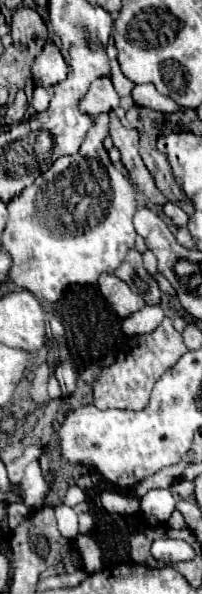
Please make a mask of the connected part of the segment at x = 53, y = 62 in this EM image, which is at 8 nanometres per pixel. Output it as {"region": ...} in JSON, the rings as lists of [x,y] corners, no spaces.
{"region":[[[46,46],[42,50],[42,54],[34,60],[34,66],[32,66],[32,76],[34,76],[34,82],[38,86],[54,86],[58,82],[62,82],[66,78],[66,62],[58,50],[58,46]]]}

